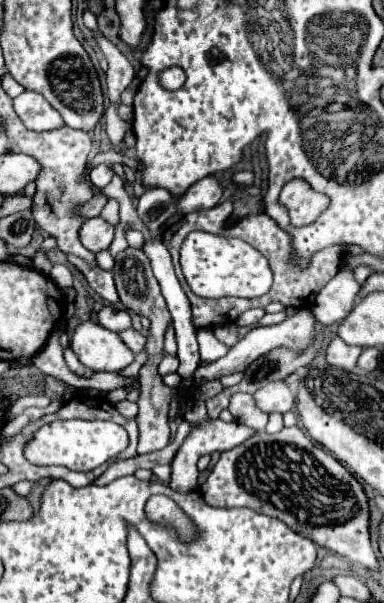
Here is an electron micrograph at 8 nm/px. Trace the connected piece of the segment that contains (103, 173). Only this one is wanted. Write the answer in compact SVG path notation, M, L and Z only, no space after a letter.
M97 164L97 166L91 170L91 174L89 174L91 182L93 182L95 186L99 186L99 188L105 188L105 186L111 182L111 176L113 176L113 170L111 170L109 164Z

